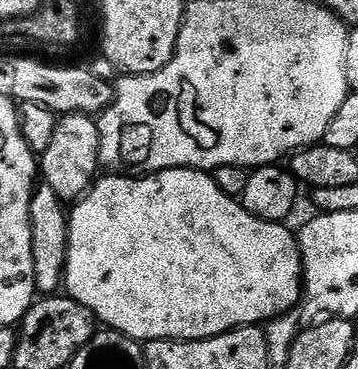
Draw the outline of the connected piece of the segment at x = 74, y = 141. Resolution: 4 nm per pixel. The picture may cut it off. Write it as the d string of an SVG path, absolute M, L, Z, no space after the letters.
M82 111L60 116L55 125L55 135L51 137L51 145L47 145L39 157L39 175L43 182L51 185L51 189L55 189L63 201L76 201L93 186L100 167L101 146L97 119Z

